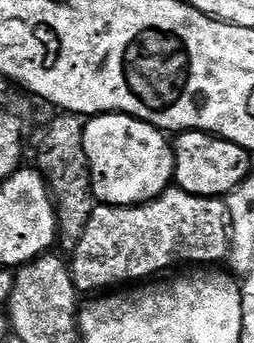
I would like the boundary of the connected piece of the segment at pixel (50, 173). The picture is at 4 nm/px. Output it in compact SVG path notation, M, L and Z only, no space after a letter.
M62 111L57 116L46 129L42 154L38 157L36 168L46 180L50 195L60 210L60 245L63 245L66 251L73 251L80 243L80 235L84 235L84 227L88 227L88 219L94 210L96 198L90 178L88 151L84 151L86 121L77 113Z

